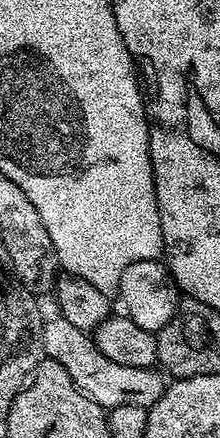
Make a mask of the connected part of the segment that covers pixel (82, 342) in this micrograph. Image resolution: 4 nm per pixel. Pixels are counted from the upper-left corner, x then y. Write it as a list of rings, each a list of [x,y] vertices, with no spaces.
[[[53,315],[50,321],[48,318],[44,322],[41,348],[48,360],[59,363],[59,367],[63,367],[67,375],[71,375],[75,387],[82,389],[92,401],[99,403],[107,411],[123,407],[126,403],[149,410],[155,403],[159,403],[167,384],[166,378],[156,368],[127,367],[107,359],[107,355],[99,351],[90,334],[79,331],[79,327],[67,323],[67,319],[60,315]]]

